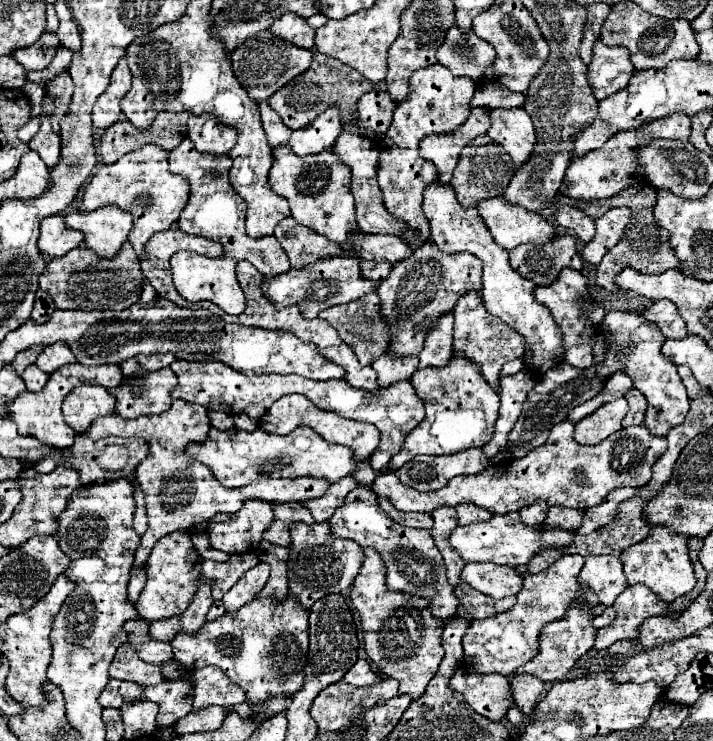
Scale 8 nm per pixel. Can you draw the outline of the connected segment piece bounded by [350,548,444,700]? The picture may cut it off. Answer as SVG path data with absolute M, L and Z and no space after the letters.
M364 548L364 556L366 560L354 580L350 598L362 618L366 654L382 674L400 682L398 694L418 700L444 658L444 648L440 644L444 620L434 618L426 598L408 592L392 592L386 586L386 566L374 548Z

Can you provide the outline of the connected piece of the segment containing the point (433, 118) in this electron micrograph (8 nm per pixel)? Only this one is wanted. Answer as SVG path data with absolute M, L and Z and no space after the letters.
M434 64L432 68L416 70L410 76L410 92L404 102L400 102L394 110L394 120L390 124L390 132L386 134L386 146L380 150L380 170L378 184L384 196L386 210L402 220L406 226L418 230L420 240L430 240L430 224L422 214L422 192L424 188L436 180L436 168L420 158L418 140L432 132L450 132L460 126L470 112L470 100L474 94L472 78L454 78L448 68L442 64Z

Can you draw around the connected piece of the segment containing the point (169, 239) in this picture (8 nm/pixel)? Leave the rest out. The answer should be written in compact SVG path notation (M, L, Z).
M170 228L168 232L160 232L150 238L144 258L140 258L140 268L148 282L154 286L158 296L168 298L176 306L182 306L182 300L176 294L176 288L172 286L172 272L170 272L170 258L178 250L190 250L202 256L222 256L222 244L202 238L202 236L192 236L186 234L178 228Z

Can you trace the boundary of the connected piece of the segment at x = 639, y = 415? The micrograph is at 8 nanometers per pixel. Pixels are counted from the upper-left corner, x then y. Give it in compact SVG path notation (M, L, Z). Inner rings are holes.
M632 388L626 396L628 404L630 404L630 410L626 414L626 426L636 426L636 424L642 424L644 420L644 414L646 414L646 400L644 400L644 394L640 394L636 388Z

